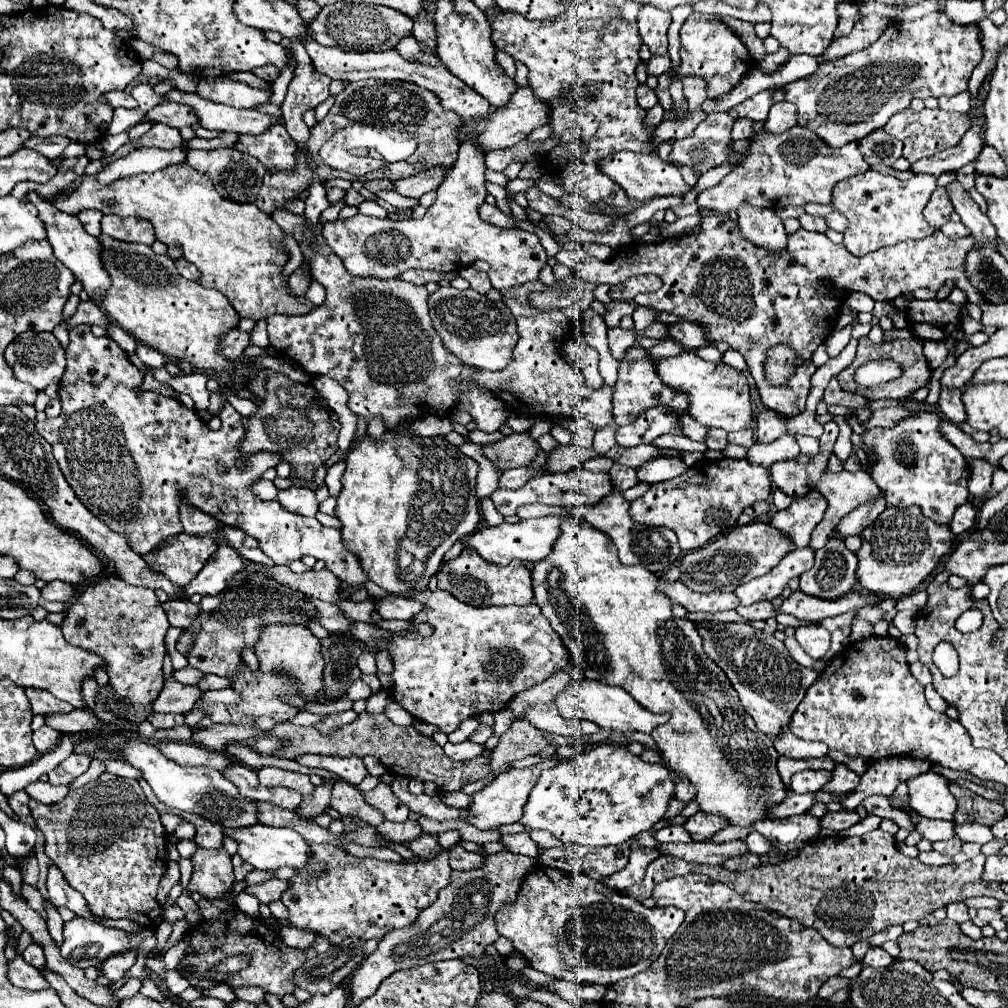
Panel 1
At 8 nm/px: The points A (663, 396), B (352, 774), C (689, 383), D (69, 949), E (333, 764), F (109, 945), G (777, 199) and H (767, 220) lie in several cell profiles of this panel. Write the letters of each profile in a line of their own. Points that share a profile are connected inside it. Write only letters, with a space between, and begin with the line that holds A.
A
B E
C
D F
G
H

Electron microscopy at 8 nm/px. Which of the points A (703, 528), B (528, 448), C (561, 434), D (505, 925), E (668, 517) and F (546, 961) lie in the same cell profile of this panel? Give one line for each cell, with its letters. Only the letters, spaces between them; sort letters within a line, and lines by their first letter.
A E
B
C
D F

